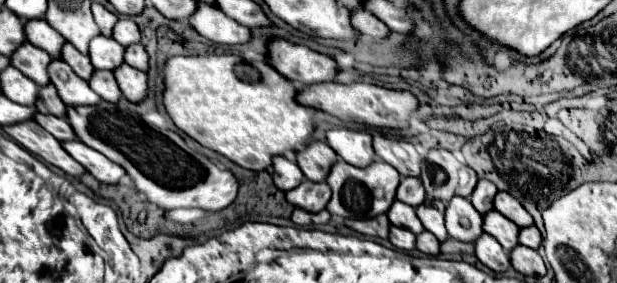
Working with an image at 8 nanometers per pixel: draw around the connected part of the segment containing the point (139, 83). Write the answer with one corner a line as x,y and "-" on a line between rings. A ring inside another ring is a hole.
121,64
117,70
113,70
117,78
117,86
121,86
121,94
131,100
139,102
147,96
147,76
141,70
135,70
127,64

